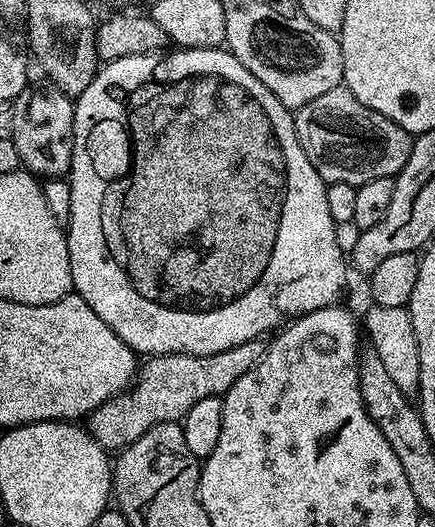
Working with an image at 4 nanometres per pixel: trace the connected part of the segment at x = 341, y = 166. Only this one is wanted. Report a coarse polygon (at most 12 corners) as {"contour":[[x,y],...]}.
{"contour":[[346,85],[293,118],[326,184],[398,175],[413,136]]}

